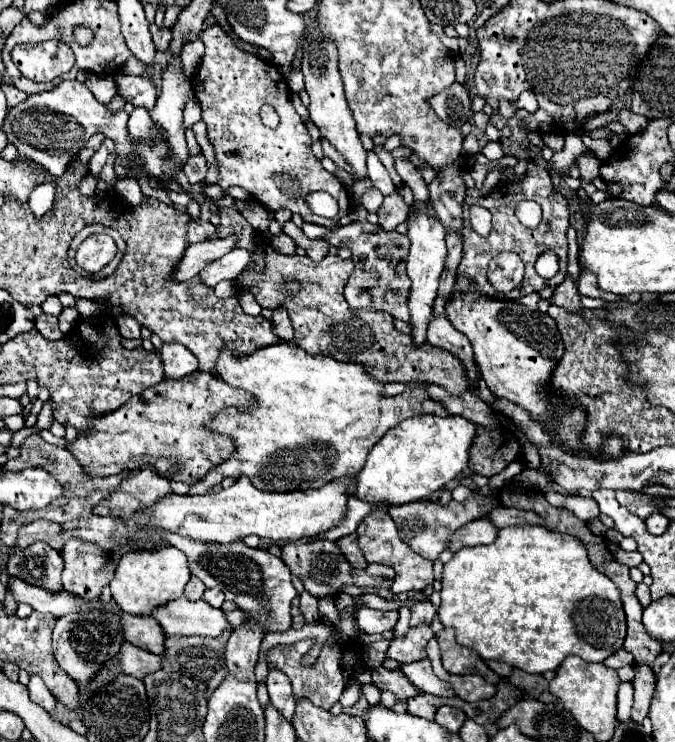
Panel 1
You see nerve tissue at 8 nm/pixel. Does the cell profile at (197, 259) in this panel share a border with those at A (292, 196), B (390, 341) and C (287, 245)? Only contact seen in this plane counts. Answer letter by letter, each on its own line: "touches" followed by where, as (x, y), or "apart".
A: apart
B: touches (234, 235)
C: apart

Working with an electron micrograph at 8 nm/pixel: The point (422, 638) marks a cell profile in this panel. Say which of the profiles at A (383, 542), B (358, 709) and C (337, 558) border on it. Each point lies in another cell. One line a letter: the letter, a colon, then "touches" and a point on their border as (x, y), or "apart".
A: apart
B: apart
C: apart

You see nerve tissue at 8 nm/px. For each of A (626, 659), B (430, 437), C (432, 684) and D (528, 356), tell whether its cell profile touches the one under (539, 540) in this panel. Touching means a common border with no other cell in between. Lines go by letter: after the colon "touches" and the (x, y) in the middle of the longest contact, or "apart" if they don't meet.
A: touches (611, 653)
B: apart
C: apart
D: apart

